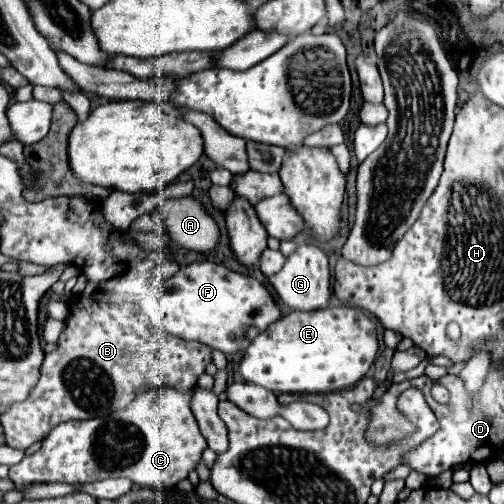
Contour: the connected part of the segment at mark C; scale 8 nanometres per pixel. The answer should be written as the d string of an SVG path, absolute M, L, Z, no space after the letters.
M151 388L149 392L141 392L125 410L111 412L105 418L91 418L91 420L77 420L77 422L61 422L51 430L51 434L43 440L39 452L33 456L25 456L19 464L11 466L9 478L17 486L25 484L49 484L49 482L65 482L65 484L89 484L95 480L105 478L129 478L137 486L145 488L173 488L181 480L189 476L191 470L197 468L201 462L201 454L207 448L205 438L197 428L197 420L191 412L189 400L193 398L191 392L181 392L175 388Z

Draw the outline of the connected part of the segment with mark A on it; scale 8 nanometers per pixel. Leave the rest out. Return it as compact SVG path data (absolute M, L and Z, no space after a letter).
M193 196L165 200L155 210L155 216L165 226L169 238L185 250L213 252L219 246L221 232L215 218Z

